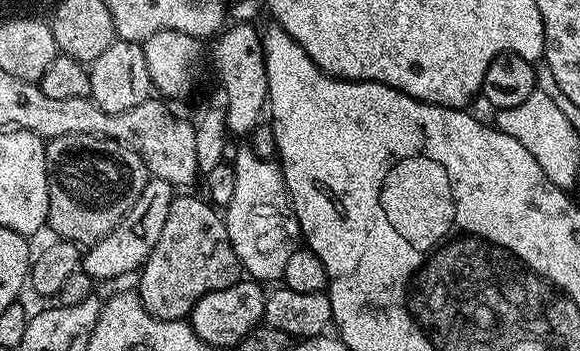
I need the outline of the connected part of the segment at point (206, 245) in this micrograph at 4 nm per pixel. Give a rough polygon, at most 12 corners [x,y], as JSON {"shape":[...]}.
{"shape":[[191,192],[169,208],[138,271],[153,317],[183,320],[240,281],[220,211]]}

